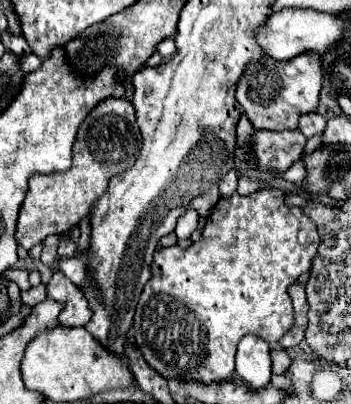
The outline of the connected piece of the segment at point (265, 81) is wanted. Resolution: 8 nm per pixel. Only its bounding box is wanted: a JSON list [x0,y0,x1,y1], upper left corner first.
[236,53,322,131]

